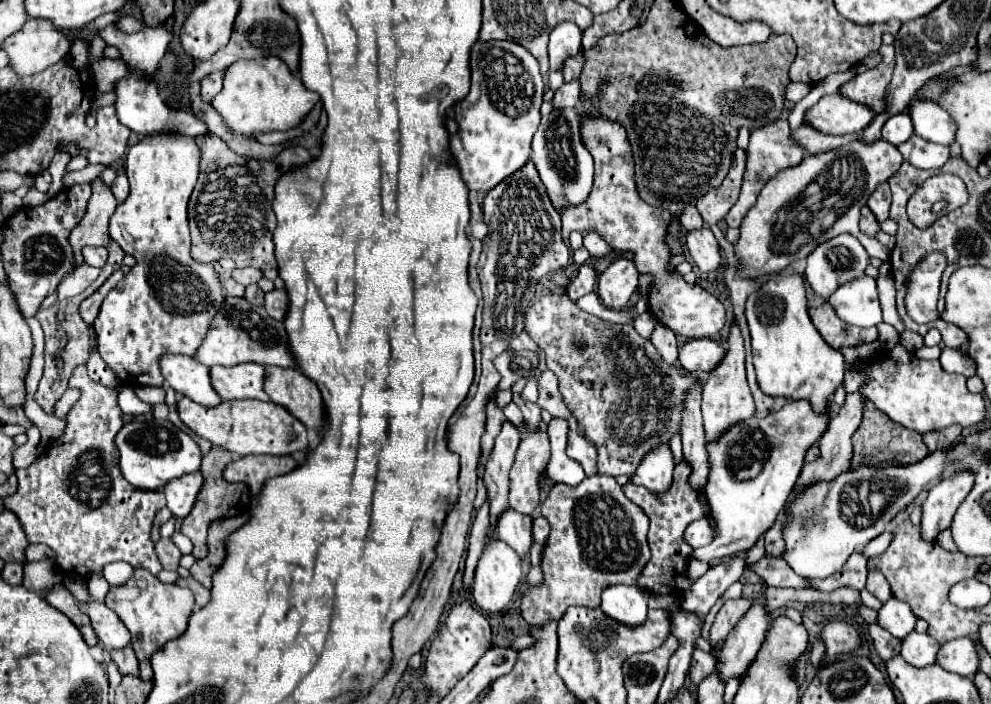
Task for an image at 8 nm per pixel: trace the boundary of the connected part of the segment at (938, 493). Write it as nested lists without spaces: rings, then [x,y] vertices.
[[[957,472],[955,476],[943,480],[941,484],[933,486],[927,498],[921,504],[921,538],[935,540],[939,532],[951,526],[953,514],[957,512],[959,504],[971,492],[975,482],[973,472]]]

